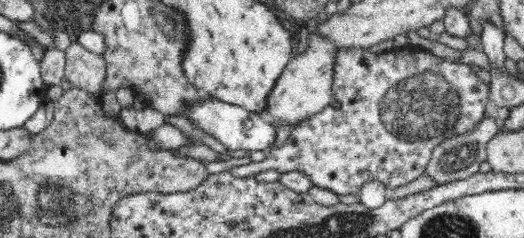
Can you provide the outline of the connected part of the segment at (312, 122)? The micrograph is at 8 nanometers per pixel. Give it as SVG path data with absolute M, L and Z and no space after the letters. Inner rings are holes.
M408 43L400 48L393 48L390 51L375 53L369 49L350 48L339 49L335 54L335 62L333 62L333 83L331 104L326 106L321 112L314 114L310 119L299 123L292 127L287 137L287 142L279 148L267 151L268 157L263 161L251 161L247 165L235 166L232 173L239 178L254 177L263 171L278 170L279 172L301 171L304 172L311 182L319 187L331 190L335 194L343 196L343 194L360 194L361 187L368 182L377 180L389 190L399 188L408 182L413 182L426 172L434 148L445 142L448 138L463 135L471 132L485 117L485 106L489 102L489 87L478 75L472 70L473 65L466 63L455 63L447 59L439 58L421 46Z

